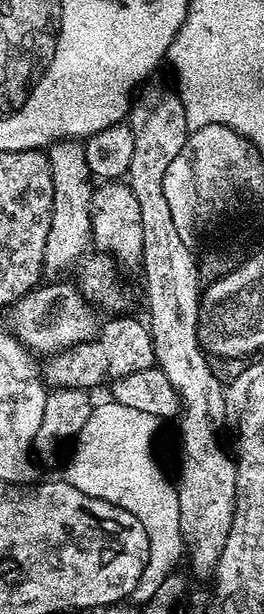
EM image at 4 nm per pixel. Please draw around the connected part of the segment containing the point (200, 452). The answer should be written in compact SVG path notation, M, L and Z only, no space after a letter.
M171 87L147 88L135 97L130 109L134 162L130 162L126 183L138 198L142 214L144 296L148 299L147 319L150 321L156 364L164 371L166 378L170 378L170 386L177 394L180 407L180 477L174 480L180 511L180 533L186 545L187 559L192 559L193 570L200 576L211 577L220 562L234 522L236 462L222 443L220 433L226 414L225 385L214 378L208 365L209 357L196 337L202 295L198 260L195 255L192 257L193 249L182 242L174 227L174 214L170 214L170 202L166 202L166 190L162 190L170 162L178 158L178 150L182 150L190 135L186 110Z

